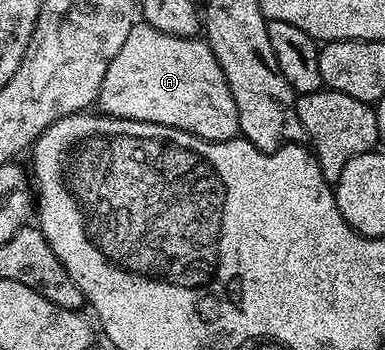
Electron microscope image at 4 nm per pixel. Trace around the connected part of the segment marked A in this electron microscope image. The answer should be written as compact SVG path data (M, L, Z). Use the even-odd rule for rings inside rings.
M136 22L132 26L128 38L124 38L124 46L120 46L120 54L116 54L116 58L112 58L112 62L104 74L104 82L102 83L102 89L98 92L96 104L97 107L102 107L99 109L105 115L115 116L121 120L139 120L140 122L152 122L160 126L172 126L176 130L184 130L188 134L199 136L201 140L232 140L239 135L236 101L232 98L232 90L228 90L228 78L224 78L224 70L220 70L220 62L216 62L216 54L212 54L212 50L205 39L164 34L164 30L156 30L145 22Z

